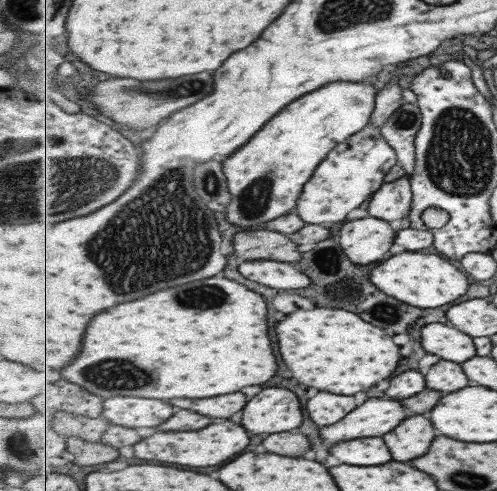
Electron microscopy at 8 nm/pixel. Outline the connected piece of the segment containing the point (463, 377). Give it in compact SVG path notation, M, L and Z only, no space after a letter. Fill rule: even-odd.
M445 359L437 361L427 374L427 386L445 392L457 392L469 386L470 377L463 371L462 363Z

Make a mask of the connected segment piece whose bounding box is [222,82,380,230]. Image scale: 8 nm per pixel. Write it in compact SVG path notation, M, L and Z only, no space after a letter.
M335 82L288 104L249 143L222 161L232 197L231 204L227 205L227 220L235 226L242 226L244 230L253 230L255 226L260 228L272 220L291 214L293 208L297 208L305 185L313 178L327 155L371 123L379 92L371 83Z

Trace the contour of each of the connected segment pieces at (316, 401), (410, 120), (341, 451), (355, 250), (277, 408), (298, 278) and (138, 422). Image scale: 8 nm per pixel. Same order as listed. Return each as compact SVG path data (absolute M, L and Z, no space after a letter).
M319 392L315 398L309 400L307 410L313 416L313 422L319 426L331 426L341 422L347 414L351 414L357 406L369 400L369 394L355 394L355 396L339 396L331 392Z
M404 103L387 123L381 127L387 143L397 151L397 164L403 168L406 174L415 172L417 162L417 134L423 127L423 111L415 103Z
M383 438L349 440L343 444L335 444L335 448L331 448L331 454L337 456L343 464L351 466L379 466L393 460Z
M367 217L345 223L339 234L343 250L355 264L385 260L385 254L398 238L398 230L389 222Z
M267 388L257 394L245 414L245 428L255 434L275 434L299 428L303 424L303 404L295 392L287 388Z
M253 260L253 262L241 262L238 270L243 272L245 278L255 280L259 284L265 284L269 288L277 290L295 290L295 288L307 288L311 286L311 278L294 263L279 262L274 260Z
M115 396L105 399L103 416L113 424L127 428L159 426L175 414L175 406L163 400L147 400L137 396Z

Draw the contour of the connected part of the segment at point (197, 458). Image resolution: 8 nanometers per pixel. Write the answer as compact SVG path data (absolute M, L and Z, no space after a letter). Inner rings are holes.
M229 420L225 424L211 424L209 428L203 428L199 432L157 432L135 446L135 456L185 466L217 466L221 462L227 462L227 458L231 460L233 456L241 454L247 446L249 446L247 430Z

